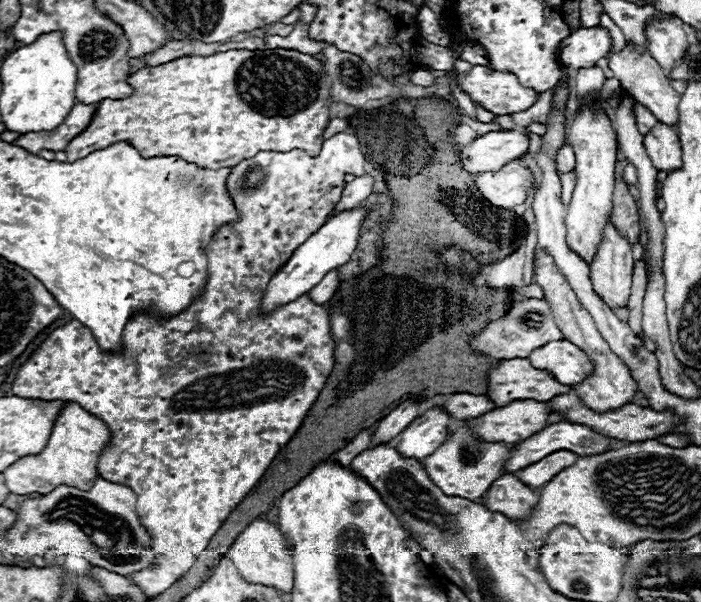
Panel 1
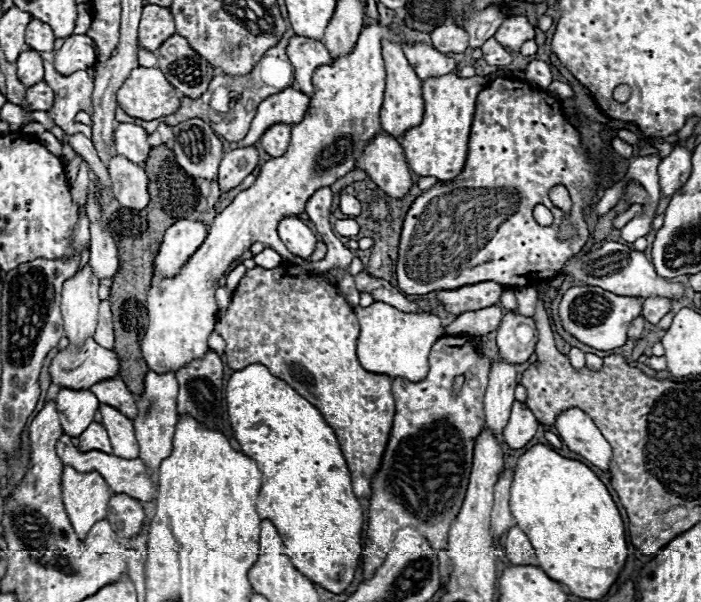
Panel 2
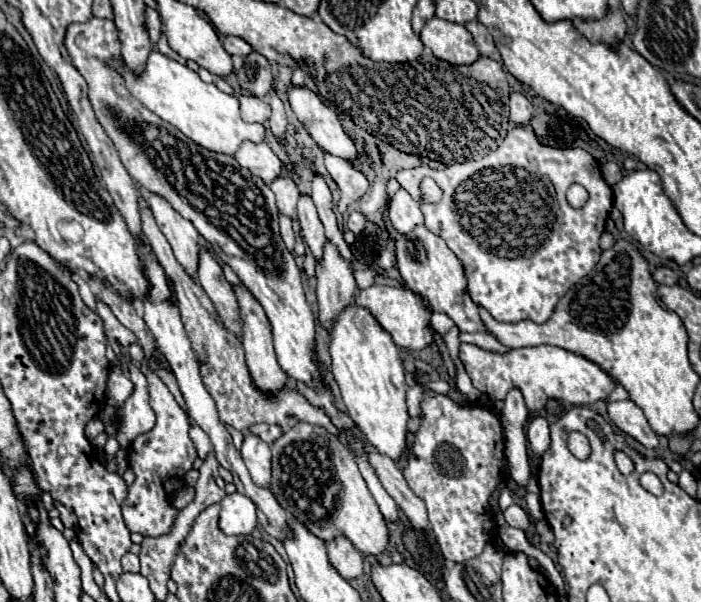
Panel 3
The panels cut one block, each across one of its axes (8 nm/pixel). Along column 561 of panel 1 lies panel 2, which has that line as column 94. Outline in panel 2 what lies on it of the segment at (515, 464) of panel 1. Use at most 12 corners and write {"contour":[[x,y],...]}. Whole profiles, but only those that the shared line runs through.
{"contour":[[92,422],[80,434],[80,452],[100,450],[112,446],[104,426]]}

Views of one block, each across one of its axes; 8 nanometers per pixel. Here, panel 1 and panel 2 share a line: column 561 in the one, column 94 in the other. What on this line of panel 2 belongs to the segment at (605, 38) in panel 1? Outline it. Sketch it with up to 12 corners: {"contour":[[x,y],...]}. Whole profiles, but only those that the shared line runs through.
{"contour":[[68,36],[54,52],[62,76],[88,70],[96,62],[94,40]]}

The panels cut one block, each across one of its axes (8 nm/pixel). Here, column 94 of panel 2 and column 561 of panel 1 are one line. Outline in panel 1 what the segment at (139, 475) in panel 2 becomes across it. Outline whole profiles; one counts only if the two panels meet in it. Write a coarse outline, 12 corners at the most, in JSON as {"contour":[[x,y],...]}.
{"contour":[[552,452],[520,472],[524,484],[542,488],[570,466],[570,452]]}

